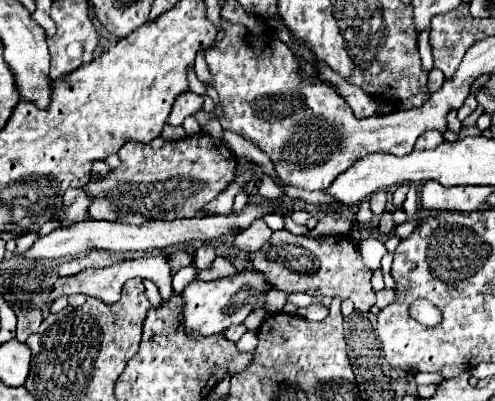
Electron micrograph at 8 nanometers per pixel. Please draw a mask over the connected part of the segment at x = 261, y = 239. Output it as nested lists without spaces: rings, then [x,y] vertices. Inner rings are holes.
[[[258,219],[258,221],[254,221],[254,225],[250,225],[248,229],[240,231],[236,235],[234,247],[240,251],[246,251],[246,253],[256,253],[258,249],[262,249],[262,245],[268,243],[270,235],[272,235],[270,227],[262,219]]]

